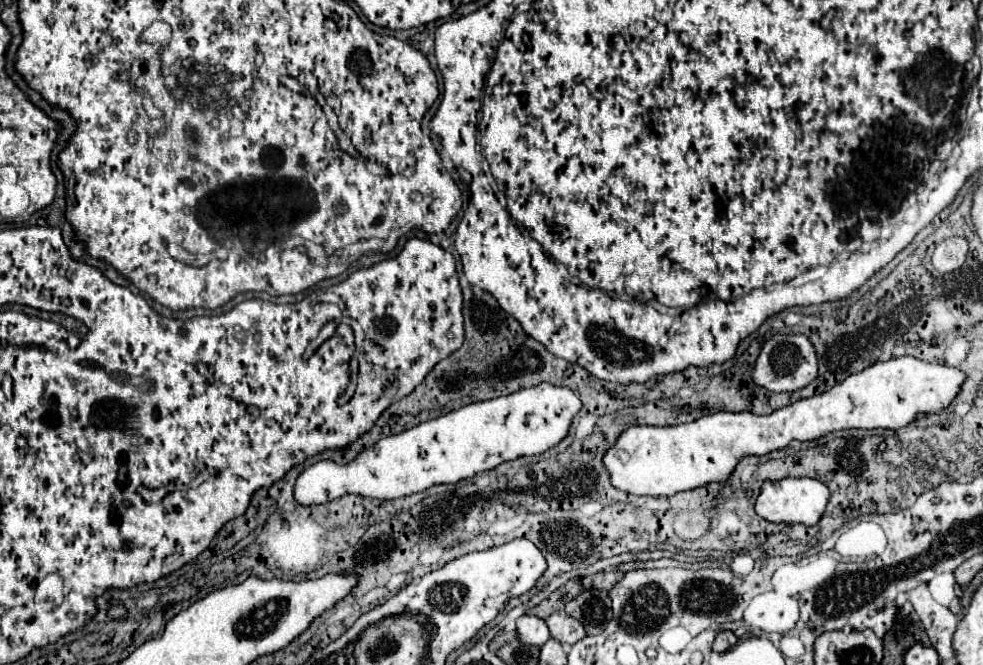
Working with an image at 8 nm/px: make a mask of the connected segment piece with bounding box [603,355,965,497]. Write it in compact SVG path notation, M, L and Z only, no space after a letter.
M897 357L889 361L877 361L867 369L849 375L845 381L837 383L829 391L817 393L815 397L799 399L787 407L781 407L769 415L753 415L749 411L743 413L713 413L691 423L671 425L671 427L649 427L649 425L635 425L625 429L617 443L603 455L603 465L609 473L611 485L619 491L633 493L633 495L653 495L653 497L669 497L679 491L689 491L703 487L711 481L725 481L739 459L747 455L767 455L771 451L787 447L793 439L797 441L811 441L827 435L829 431L839 429L899 429L915 421L917 413L937 413L959 393L961 383L965 381L965 373L947 367L941 363L923 363L917 357Z

